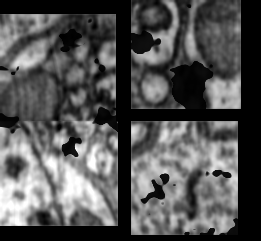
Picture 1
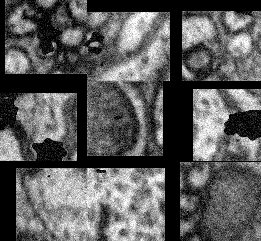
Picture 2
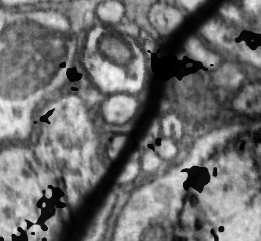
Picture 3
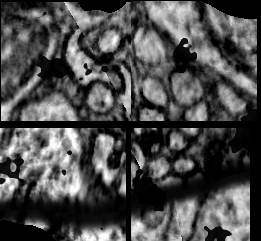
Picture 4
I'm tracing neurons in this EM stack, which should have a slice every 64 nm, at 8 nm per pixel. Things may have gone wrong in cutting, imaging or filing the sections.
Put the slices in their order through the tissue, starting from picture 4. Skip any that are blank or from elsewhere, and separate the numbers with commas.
4, 3, 2, 1

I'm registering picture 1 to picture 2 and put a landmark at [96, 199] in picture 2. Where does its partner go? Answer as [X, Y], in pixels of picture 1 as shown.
[202, 224]

